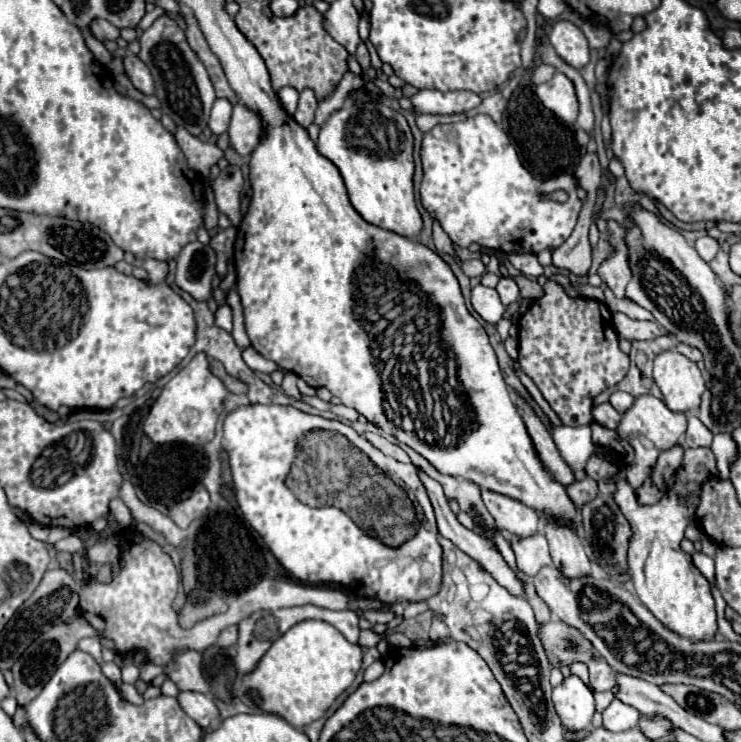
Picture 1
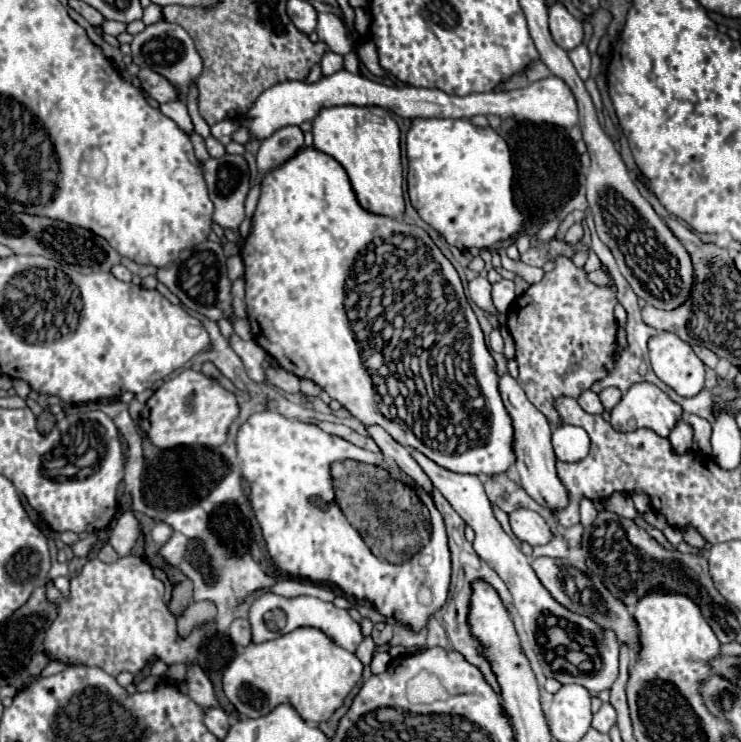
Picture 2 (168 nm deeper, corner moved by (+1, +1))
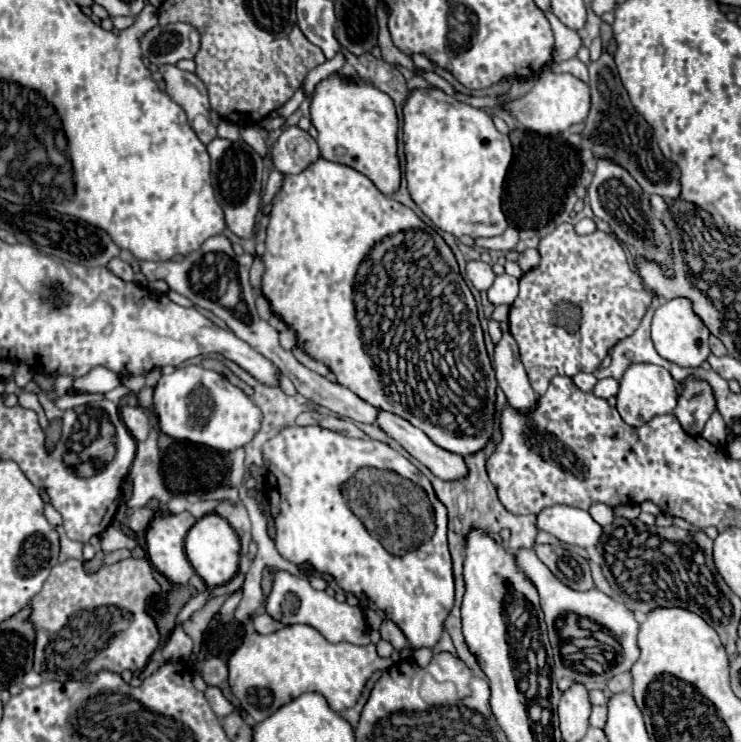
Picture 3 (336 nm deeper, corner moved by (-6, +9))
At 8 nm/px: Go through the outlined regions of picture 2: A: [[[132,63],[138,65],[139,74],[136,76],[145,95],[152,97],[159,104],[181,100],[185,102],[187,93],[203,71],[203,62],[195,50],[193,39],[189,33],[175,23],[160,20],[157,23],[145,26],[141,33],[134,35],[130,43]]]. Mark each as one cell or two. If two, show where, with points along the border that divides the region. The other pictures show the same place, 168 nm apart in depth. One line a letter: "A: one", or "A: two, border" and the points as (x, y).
A: two, border (139, 69), (145, 66), (160, 74), (175, 89), (178, 99)

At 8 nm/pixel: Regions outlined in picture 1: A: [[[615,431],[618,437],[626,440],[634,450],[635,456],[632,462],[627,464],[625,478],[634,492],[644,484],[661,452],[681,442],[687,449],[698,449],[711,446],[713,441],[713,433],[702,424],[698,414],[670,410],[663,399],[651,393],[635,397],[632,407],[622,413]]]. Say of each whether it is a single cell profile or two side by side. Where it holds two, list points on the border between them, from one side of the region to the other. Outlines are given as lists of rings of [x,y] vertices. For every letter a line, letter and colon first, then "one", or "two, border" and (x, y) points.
A: two, border (688, 414), (686, 428), (682, 441)

